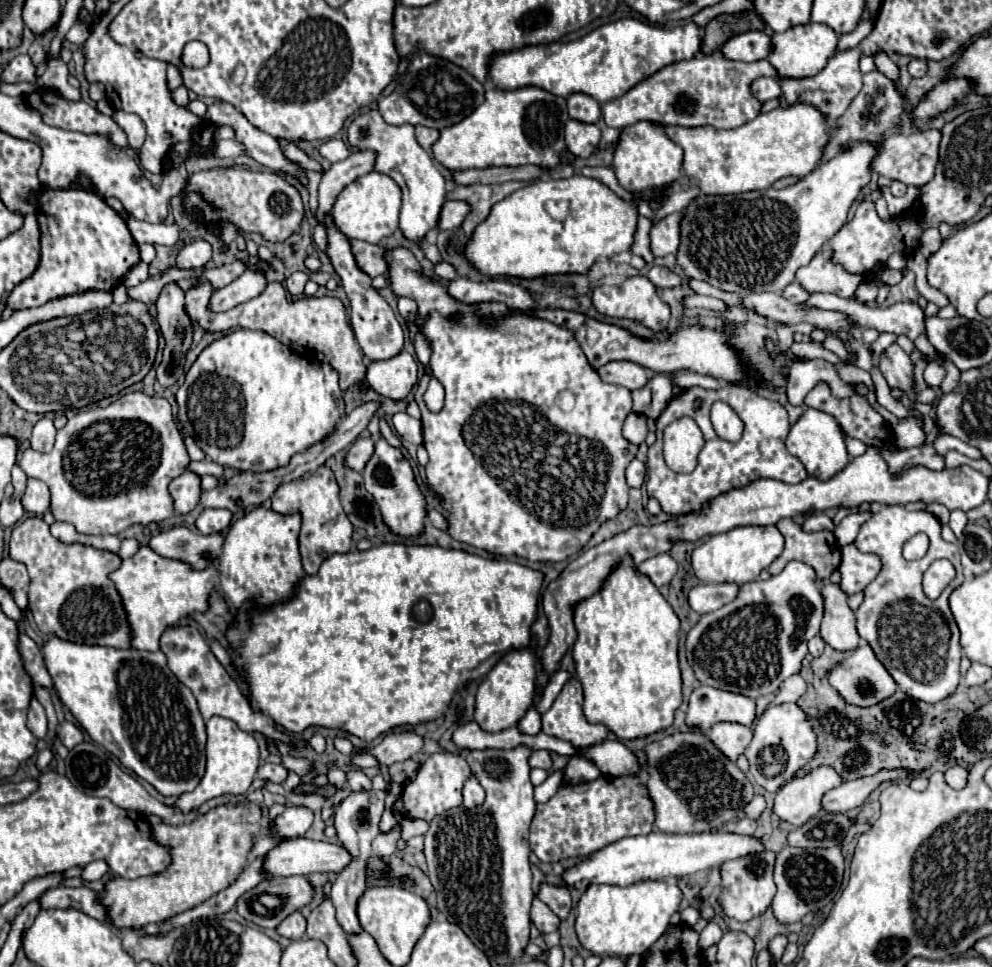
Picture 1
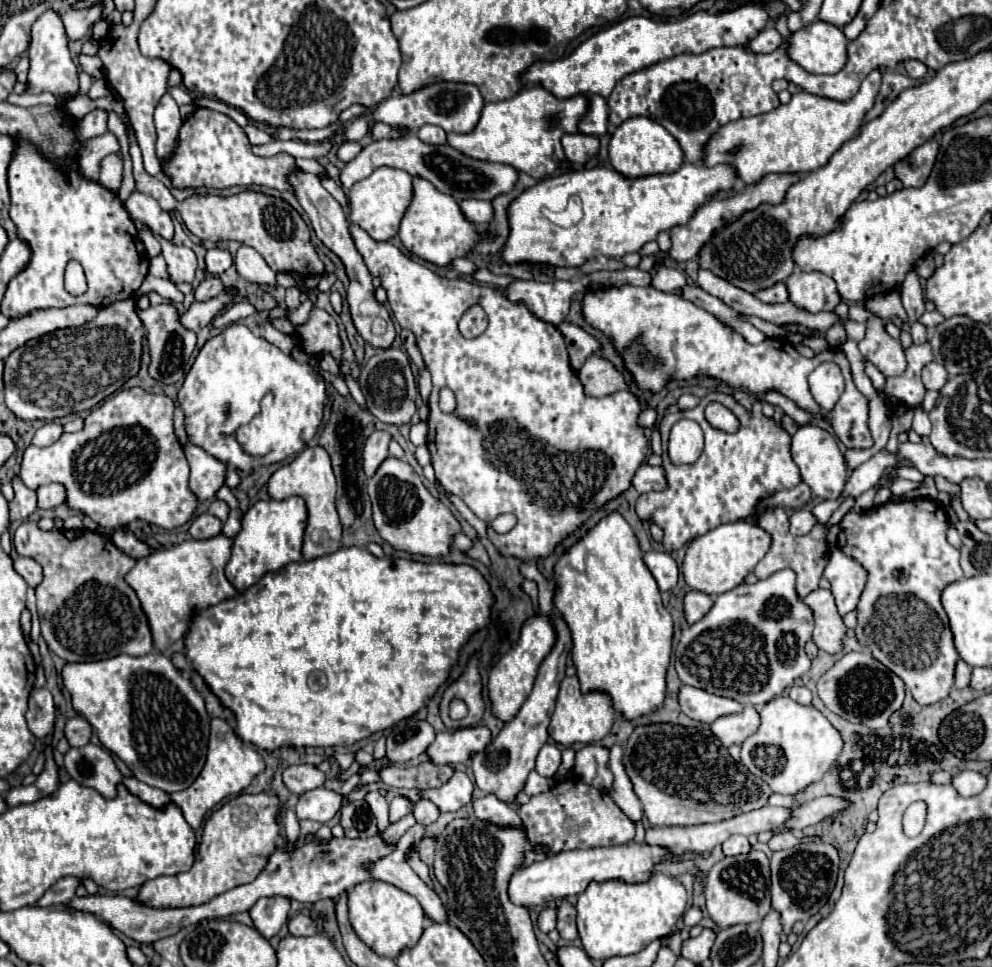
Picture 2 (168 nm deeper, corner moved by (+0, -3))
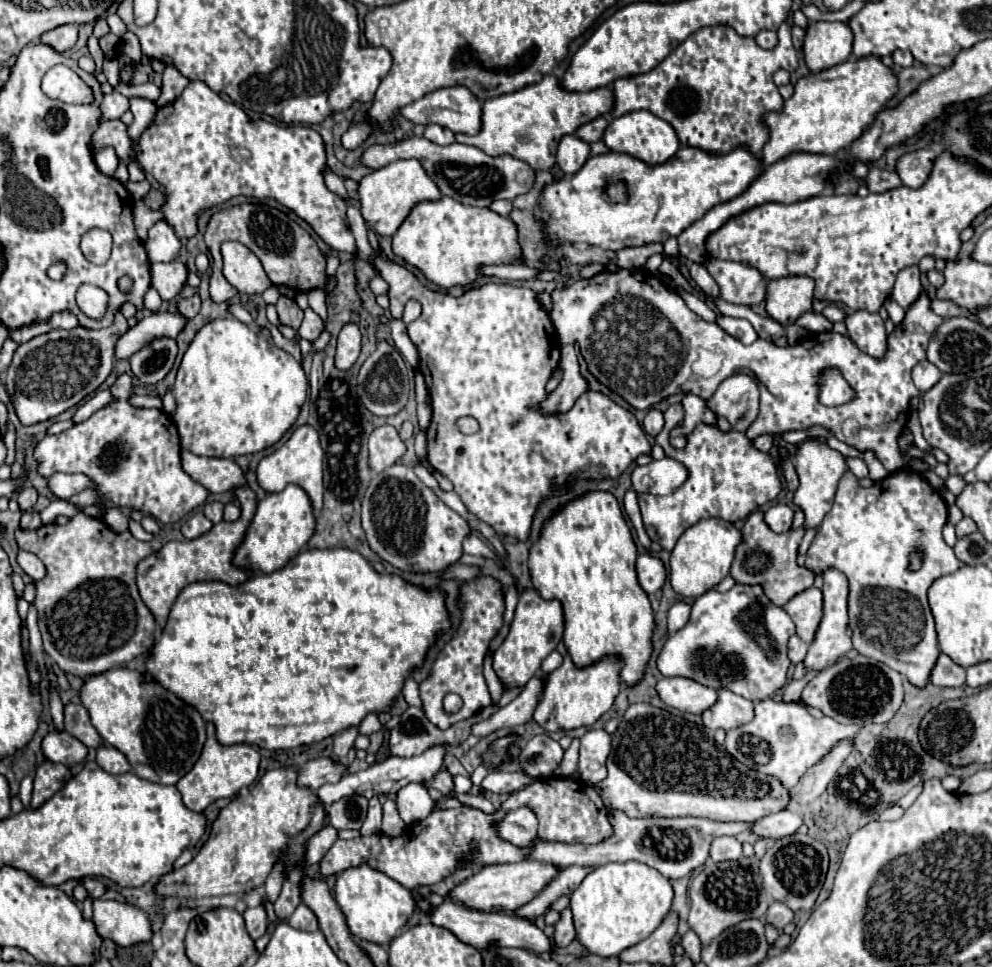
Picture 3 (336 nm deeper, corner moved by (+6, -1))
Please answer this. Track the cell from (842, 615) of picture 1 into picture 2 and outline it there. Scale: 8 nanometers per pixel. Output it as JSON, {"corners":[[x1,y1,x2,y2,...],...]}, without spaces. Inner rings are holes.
{"corners":[[816,589,804,599,804,603,810,605,814,611,816,627,812,639,818,645,818,649,826,653,840,653,848,629,842,621,842,615,836,609,834,595,828,589]]}

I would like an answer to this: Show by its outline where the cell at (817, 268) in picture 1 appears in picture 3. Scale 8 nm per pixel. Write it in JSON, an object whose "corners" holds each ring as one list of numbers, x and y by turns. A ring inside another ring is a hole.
{"corners":[[784,277,766,283,766,313,782,325,796,323,800,313,812,311,814,281,810,277]]}

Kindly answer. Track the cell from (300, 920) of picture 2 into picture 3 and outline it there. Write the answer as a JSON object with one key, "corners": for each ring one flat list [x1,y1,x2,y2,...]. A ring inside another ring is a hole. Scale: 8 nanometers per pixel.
{"corners":[[300,903,296,907,296,911,290,915,288,923,294,927,294,929,302,929,302,931,316,931,318,929,318,919,316,915,304,905]]}

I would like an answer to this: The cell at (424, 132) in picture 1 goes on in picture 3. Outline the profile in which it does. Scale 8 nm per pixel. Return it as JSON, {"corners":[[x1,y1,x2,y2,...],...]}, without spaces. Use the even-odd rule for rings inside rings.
{"corners":[[428,125,424,131,424,137,430,139,432,143,438,143,438,145,454,143,454,133,446,127,440,127,440,125]]}

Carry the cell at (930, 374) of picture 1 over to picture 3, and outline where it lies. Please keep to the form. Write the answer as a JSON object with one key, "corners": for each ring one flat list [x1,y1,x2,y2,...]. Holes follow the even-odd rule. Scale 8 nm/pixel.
{"corners":[[920,361,912,371,912,381,922,393,926,393,928,389,932,389,938,383,940,375,942,373,940,373,940,369,936,365,932,365,930,361]]}

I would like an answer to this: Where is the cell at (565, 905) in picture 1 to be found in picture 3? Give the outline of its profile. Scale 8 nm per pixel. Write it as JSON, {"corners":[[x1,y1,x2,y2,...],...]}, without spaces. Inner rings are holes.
{"corners":[[564,909,562,919,556,923,554,947,566,947,574,937,576,937,576,931,574,931,574,925,572,925,572,913,570,913,570,909]]}

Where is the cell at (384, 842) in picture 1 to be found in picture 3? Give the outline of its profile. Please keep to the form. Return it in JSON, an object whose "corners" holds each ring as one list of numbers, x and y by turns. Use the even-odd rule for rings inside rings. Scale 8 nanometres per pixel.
{"corners":[[410,783,408,787,402,787,398,791,396,805,398,805,400,817,404,819,404,823,410,825,410,823,426,819,432,813,436,803,430,797,428,789,422,787,422,783]]}

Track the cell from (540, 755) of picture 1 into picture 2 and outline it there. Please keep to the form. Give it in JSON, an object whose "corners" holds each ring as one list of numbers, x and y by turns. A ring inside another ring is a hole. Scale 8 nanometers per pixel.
{"corners":[[546,743,536,757,536,771,544,777,554,777,560,765,560,749,552,743]]}

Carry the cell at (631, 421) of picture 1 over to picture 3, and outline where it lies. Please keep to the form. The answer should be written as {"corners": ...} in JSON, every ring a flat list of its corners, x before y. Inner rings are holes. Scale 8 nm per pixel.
{"corners":[[650,409,646,419,644,419,644,431,650,435,650,437,656,437,664,427,664,417,658,409]]}

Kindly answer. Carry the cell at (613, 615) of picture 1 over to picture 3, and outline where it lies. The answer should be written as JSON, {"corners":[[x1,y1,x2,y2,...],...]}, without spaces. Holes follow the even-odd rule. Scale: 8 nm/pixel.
{"corners":[[588,491,566,505,562,505,546,523,542,525,538,541,530,547,528,569,536,591,544,599,558,599,564,607,564,643,568,653,578,667,586,667,600,657,618,655,624,659,624,669,620,677,626,685,636,685,652,653,652,633,654,633,654,613,648,595,642,591,636,579,636,545,632,541,630,527,622,517,620,503,612,493]]}

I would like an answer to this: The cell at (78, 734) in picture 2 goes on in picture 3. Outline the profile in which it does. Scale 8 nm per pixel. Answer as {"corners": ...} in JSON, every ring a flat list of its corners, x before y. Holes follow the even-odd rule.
{"corners":[[68,703,64,707,64,729,78,741,82,741,86,747,98,749,102,745,102,737,90,723,86,707,80,703]]}

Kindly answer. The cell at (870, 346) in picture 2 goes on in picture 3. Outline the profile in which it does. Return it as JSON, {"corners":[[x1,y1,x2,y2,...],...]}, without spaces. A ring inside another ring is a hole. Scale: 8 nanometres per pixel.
{"corners":[[854,311,844,319,848,327,848,337,868,353,870,357,884,357,886,353,886,329,884,321,878,313,866,313,866,311]]}

